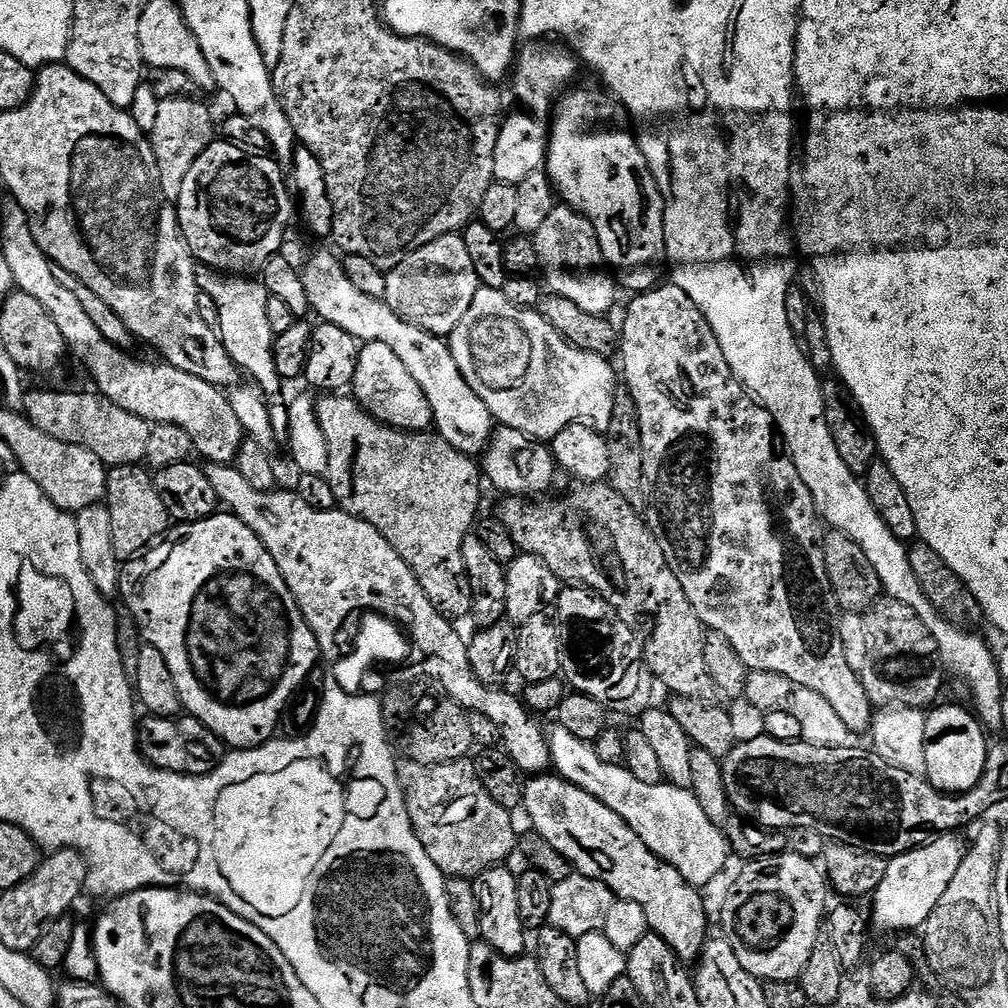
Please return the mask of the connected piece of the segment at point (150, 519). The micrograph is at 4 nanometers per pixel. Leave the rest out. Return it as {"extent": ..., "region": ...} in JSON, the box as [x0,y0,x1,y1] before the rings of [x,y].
{"extent":[106,464,170,562],"region":[[[123,464],[108,468],[106,507],[114,525],[114,554],[121,562],[139,557],[169,531],[170,517],[158,495],[153,473],[140,464]]]}

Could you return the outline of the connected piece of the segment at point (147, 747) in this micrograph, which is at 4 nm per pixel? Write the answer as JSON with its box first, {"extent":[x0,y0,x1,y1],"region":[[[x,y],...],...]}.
{"extent":[136,714,226,776],"region":[[[181,714],[175,718],[170,716],[150,716],[145,715],[139,721],[136,729],[136,745],[140,748],[140,753],[148,763],[153,764],[155,768],[161,768],[174,774],[183,776],[205,776],[214,771],[214,769],[224,761],[226,755],[226,745],[224,741],[219,740],[215,734],[206,727],[200,720],[193,716]]]}

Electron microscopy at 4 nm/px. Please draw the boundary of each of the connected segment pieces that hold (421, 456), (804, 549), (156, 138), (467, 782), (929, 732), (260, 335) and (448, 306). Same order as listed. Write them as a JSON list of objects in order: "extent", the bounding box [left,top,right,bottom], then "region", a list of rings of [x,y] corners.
[{"extent":[316,394,482,622],"region":[[[348,394],[321,395],[316,400],[316,417],[322,426],[322,438],[326,438],[326,450],[328,451],[328,470],[326,475],[330,482],[330,490],[334,490],[334,498],[337,505],[343,511],[350,513],[351,516],[370,522],[370,526],[374,526],[374,530],[378,530],[378,534],[382,534],[382,538],[386,538],[386,542],[390,542],[390,546],[394,546],[394,550],[398,550],[398,554],[406,562],[406,566],[410,566],[414,578],[418,578],[422,590],[430,598],[432,605],[442,615],[447,616],[453,622],[459,622],[463,616],[465,618],[471,617],[472,593],[468,583],[468,574],[464,568],[464,544],[467,542],[478,517],[481,515],[479,512],[482,472],[478,467],[477,461],[465,454],[465,452],[459,452],[454,446],[450,446],[450,442],[446,442],[435,431],[401,431],[398,428],[392,428],[390,425],[384,424],[381,420],[374,419],[369,412],[364,411],[363,406],[357,400]]]},{"extent":[618,282,874,734],"region":[[[664,282],[648,291],[633,295],[631,299],[633,300],[628,304],[628,313],[624,316],[624,328],[622,324],[622,331],[618,336],[618,356],[620,352],[621,358],[624,359],[623,383],[630,390],[630,394],[638,406],[638,422],[642,430],[642,450],[644,451],[644,479],[646,481],[646,492],[650,497],[650,507],[647,509],[646,519],[652,535],[656,537],[656,541],[659,542],[666,554],[666,562],[670,566],[670,570],[678,578],[682,590],[686,590],[686,598],[690,598],[690,606],[694,606],[694,614],[698,614],[698,618],[704,623],[705,629],[708,632],[717,632],[722,638],[726,638],[726,642],[730,642],[730,646],[734,646],[734,650],[738,650],[738,658],[742,658],[742,662],[746,662],[749,670],[753,672],[770,670],[774,674],[782,674],[782,678],[790,678],[790,682],[795,684],[797,688],[814,690],[814,694],[822,694],[822,698],[826,698],[826,702],[830,702],[830,706],[834,706],[838,718],[842,718],[842,722],[851,732],[854,734],[867,733],[872,727],[874,705],[872,705],[870,698],[866,694],[864,683],[860,681],[860,673],[852,669],[850,662],[846,662],[846,650],[842,650],[842,638],[840,637],[838,623],[838,605],[832,595],[830,578],[826,574],[826,558],[824,557],[824,533],[826,528],[820,519],[820,513],[816,511],[814,498],[810,494],[810,490],[806,490],[806,482],[802,482],[794,462],[782,451],[781,445],[778,443],[778,421],[768,413],[763,404],[748,389],[742,387],[740,380],[732,373],[730,362],[726,362],[726,354],[722,354],[722,346],[718,346],[718,338],[714,334],[714,330],[710,330],[710,322],[706,322],[702,310],[698,310],[698,306],[694,306],[694,302],[690,302],[690,294],[686,294],[686,290],[682,290],[674,282],[668,282],[668,284]]]},{"extent":[150,96,213,201],"region":[[[183,96],[182,98],[170,98],[161,100],[158,106],[158,119],[154,121],[154,128],[150,133],[150,147],[154,150],[156,159],[156,174],[160,177],[162,194],[170,201],[176,201],[182,194],[182,182],[186,174],[190,174],[190,166],[200,155],[208,149],[209,144],[213,143],[212,136],[212,116],[208,113],[208,108],[204,104],[199,104],[199,99]]]},{"extent":[396,759,518,881],"region":[[[401,759],[396,773],[418,842],[422,842],[430,862],[445,877],[461,876],[473,881],[478,874],[503,865],[507,861],[504,859],[517,851],[518,831],[512,825],[513,813],[490,798],[471,759],[449,764],[416,764]]]},{"extent":[924,704,990,794],"region":[[[943,704],[933,707],[926,715],[924,776],[939,792],[963,794],[978,786],[988,765],[990,740],[984,737],[986,735],[984,725],[967,707],[964,709],[956,704]]]},{"extent":[196,266,284,398],"region":[[[207,266],[197,267],[196,284],[205,297],[212,299],[216,307],[215,323],[219,328],[219,338],[225,350],[236,363],[237,368],[245,377],[254,378],[253,383],[267,396],[273,398],[284,382],[280,379],[274,363],[272,345],[274,337],[270,330],[270,321],[266,318],[266,302],[268,291],[263,283],[256,278],[245,278],[240,274],[225,274]]]},{"extent":[382,234,481,338],"region":[[[453,234],[422,246],[422,250],[414,250],[414,254],[387,273],[386,294],[382,299],[398,318],[430,334],[448,338],[458,322],[466,318],[466,310],[470,310],[470,302],[474,302],[474,294],[481,286],[463,235]]]}]

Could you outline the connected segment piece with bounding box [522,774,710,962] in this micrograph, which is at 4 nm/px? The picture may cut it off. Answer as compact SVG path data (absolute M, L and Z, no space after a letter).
M536 774L529 780L532 781L524 784L522 808L523 811L528 811L528 816L532 819L531 827L535 832L542 838L546 838L546 842L550 842L550 846L554 846L558 854L566 857L579 875L601 880L619 899L638 902L638 906L642 906L642 911L646 913L649 929L663 938L681 962L699 961L700 951L703 950L704 942L710 936L708 912L704 909L703 898L696 893L699 891L688 884L686 878L682 878L682 874L674 870L674 866L655 856L621 816L614 814L614 810L610 810L601 800L594 798L586 790L574 786L569 780L556 774Z

